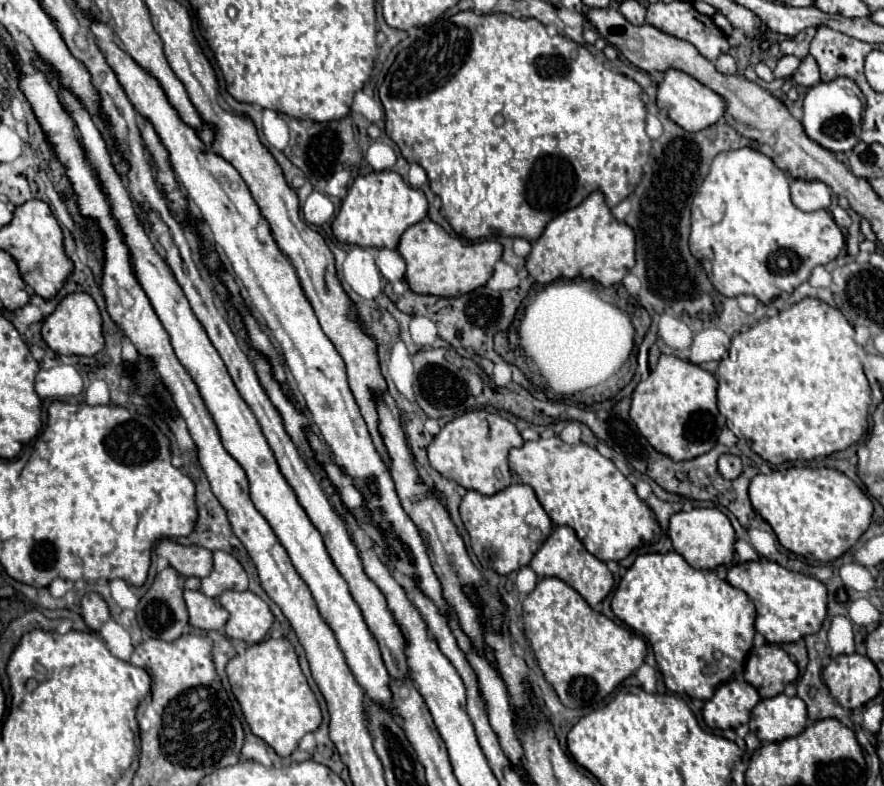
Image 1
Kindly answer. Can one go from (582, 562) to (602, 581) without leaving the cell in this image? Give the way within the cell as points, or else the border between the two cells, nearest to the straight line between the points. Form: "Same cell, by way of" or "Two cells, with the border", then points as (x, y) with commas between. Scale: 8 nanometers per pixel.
Same cell, by way of (585, 555), (601, 577)

